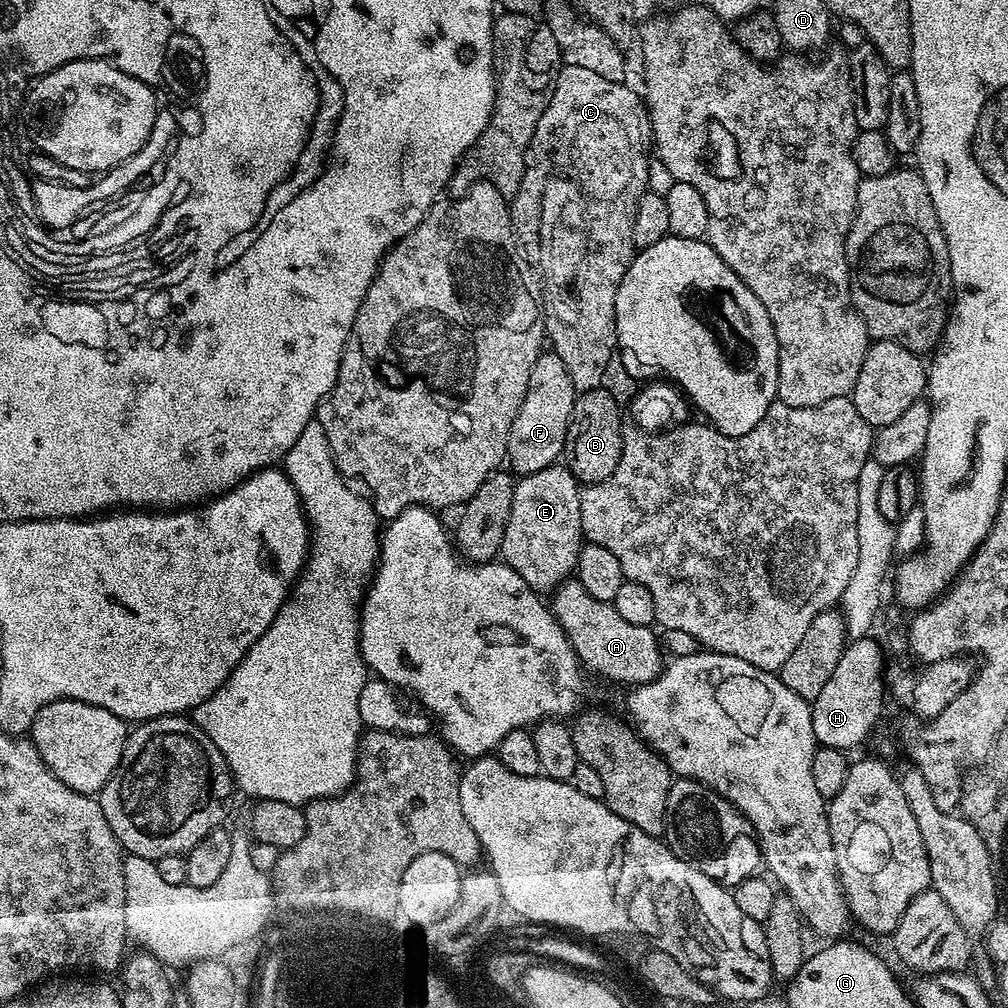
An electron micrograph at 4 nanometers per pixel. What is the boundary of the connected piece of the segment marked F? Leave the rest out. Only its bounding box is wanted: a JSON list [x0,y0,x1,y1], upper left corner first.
[506,351,577,477]

